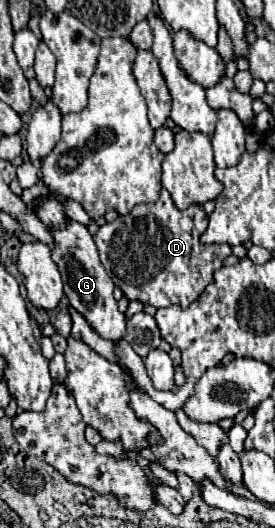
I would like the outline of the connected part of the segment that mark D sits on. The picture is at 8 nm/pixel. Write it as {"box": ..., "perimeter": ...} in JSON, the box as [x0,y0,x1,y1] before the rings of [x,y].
{"box":[94,189,232,309],"perimeter":[[[162,189],[156,205],[136,205],[130,215],[102,225],[94,241],[106,273],[128,299],[158,309],[170,305],[188,307],[212,281],[212,273],[222,267],[222,261],[232,255],[228,245],[200,243],[200,235],[206,227],[208,217],[200,205],[180,211],[170,193]]]}

